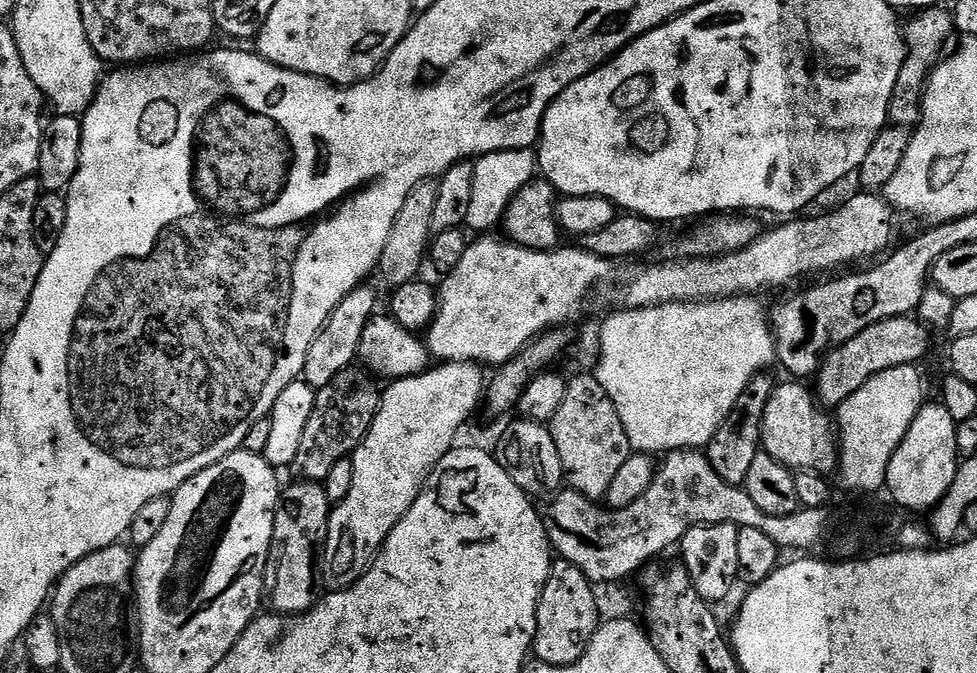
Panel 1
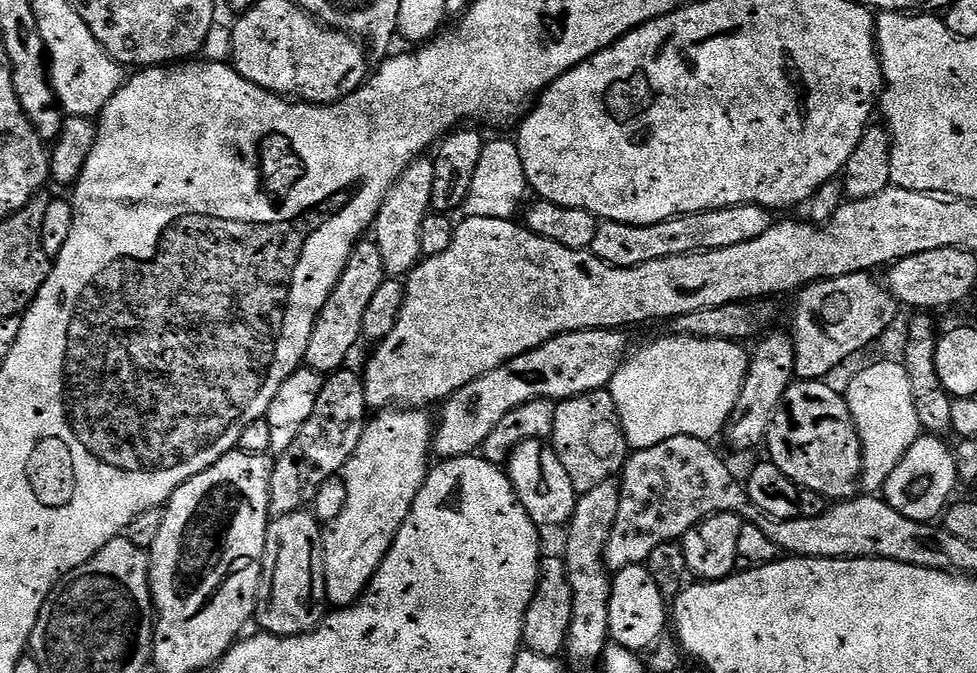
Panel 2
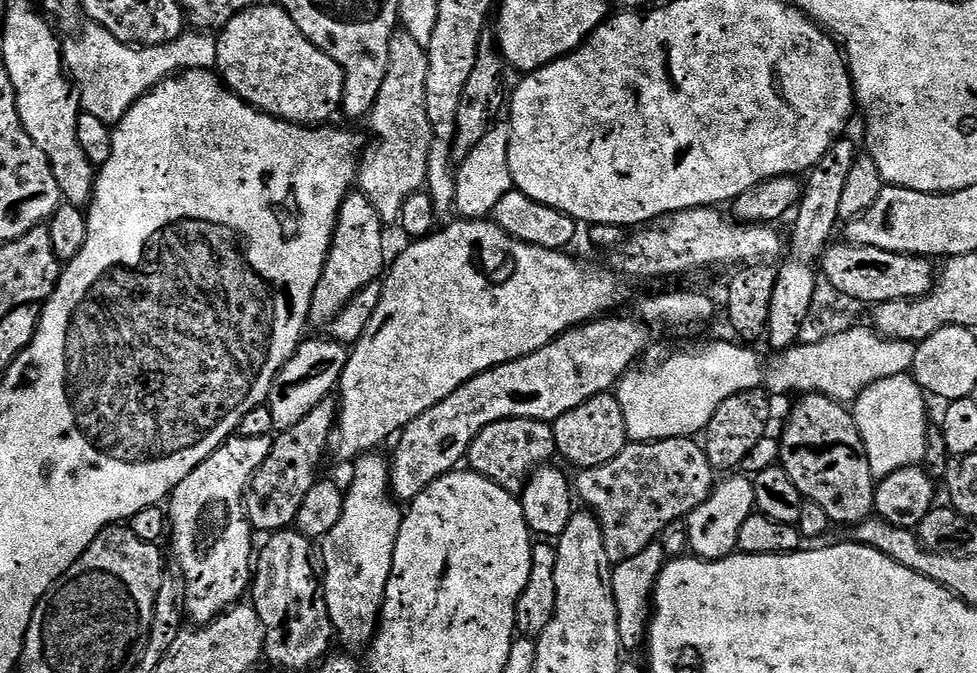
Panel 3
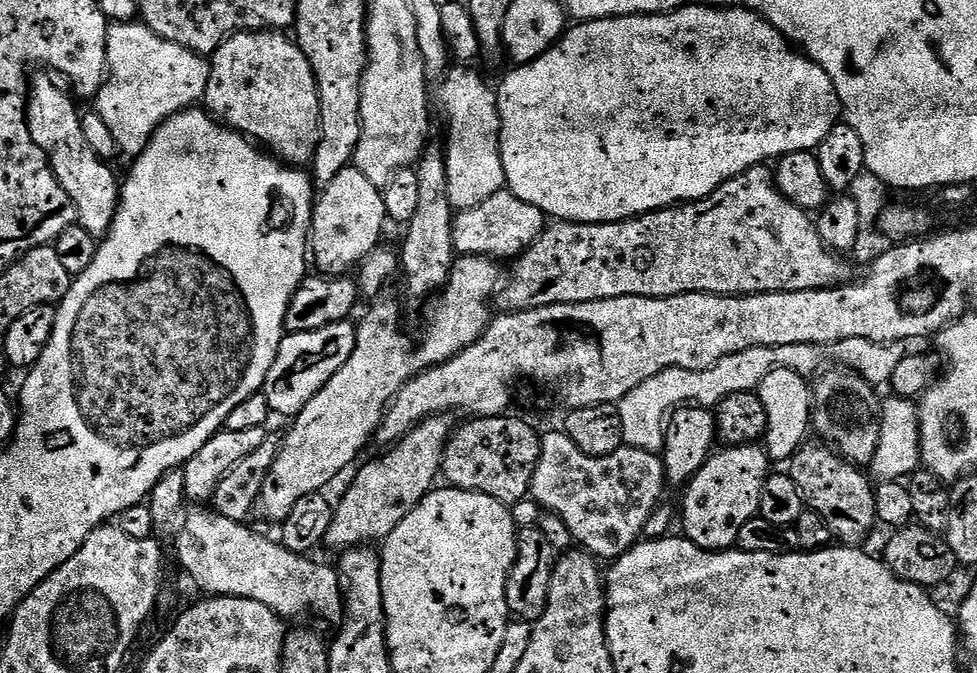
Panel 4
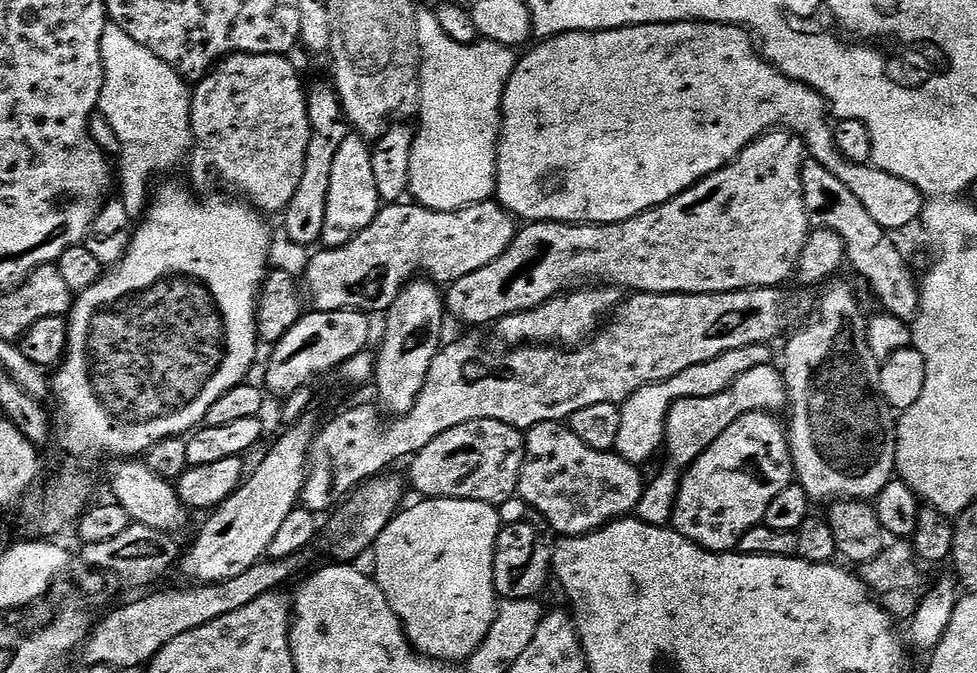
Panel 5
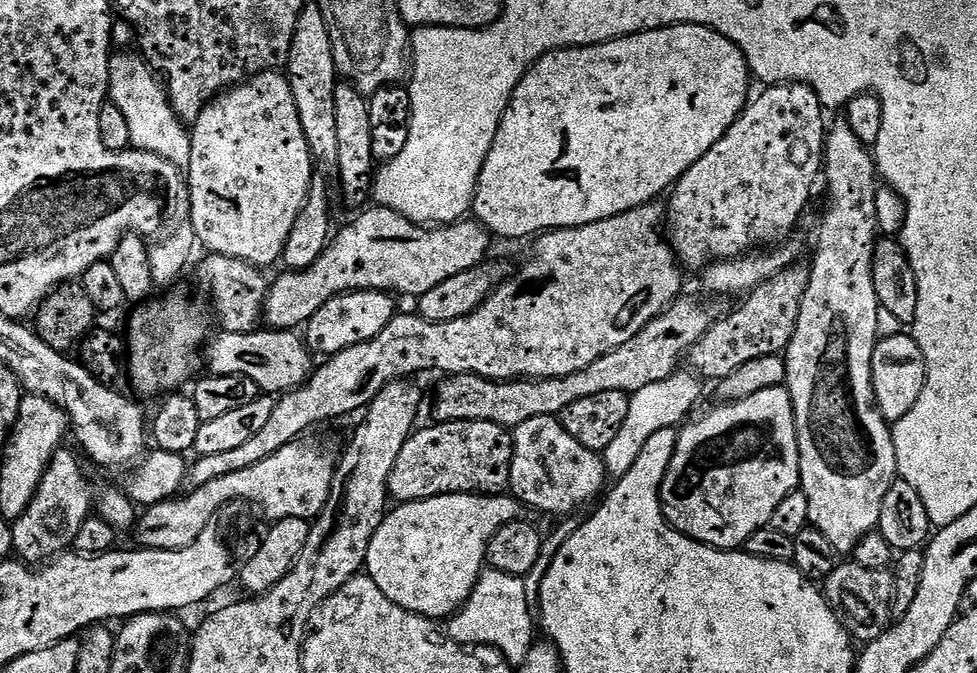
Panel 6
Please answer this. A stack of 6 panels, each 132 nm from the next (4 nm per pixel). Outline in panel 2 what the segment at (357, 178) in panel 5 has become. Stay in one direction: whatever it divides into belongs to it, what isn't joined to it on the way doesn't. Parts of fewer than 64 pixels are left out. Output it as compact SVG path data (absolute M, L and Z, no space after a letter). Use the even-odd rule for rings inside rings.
M364 238L357 244L346 262L346 270L342 270L342 278L334 286L328 296L326 306L316 316L316 321L310 334L308 349L304 355L304 364L321 374L339 372L348 360L348 351L363 337L363 314L382 286L386 273L382 266L382 254L378 254L375 239Z

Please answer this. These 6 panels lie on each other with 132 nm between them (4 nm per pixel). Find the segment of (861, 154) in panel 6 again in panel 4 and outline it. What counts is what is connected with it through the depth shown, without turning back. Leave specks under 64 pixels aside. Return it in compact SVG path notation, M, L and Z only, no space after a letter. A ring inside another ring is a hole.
M833 366L820 381L815 381L812 393L812 419L811 431L820 435L817 436L823 443L827 444L836 455L857 466L868 466L878 450L879 432L881 425L881 397L876 397L877 389L869 384L859 375L845 366Z

